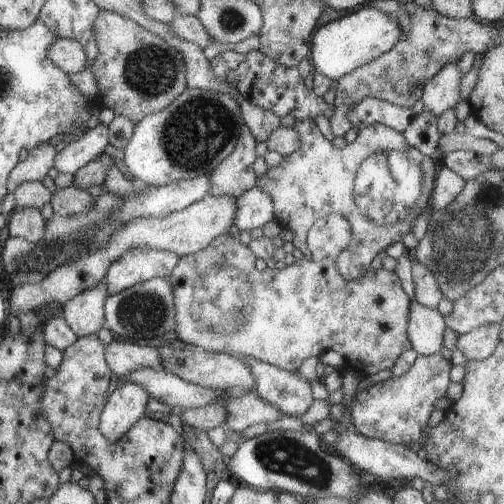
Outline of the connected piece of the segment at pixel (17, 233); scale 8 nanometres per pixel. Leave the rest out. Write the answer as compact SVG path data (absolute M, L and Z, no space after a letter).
M17 206L8 215L4 234L9 237L22 237L28 242L40 242L44 236L46 221L36 208Z

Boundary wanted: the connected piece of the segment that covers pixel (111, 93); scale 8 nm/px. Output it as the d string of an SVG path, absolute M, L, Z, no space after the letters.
M100 9L100 14L96 16L95 26L98 54L90 70L94 72L98 84L97 95L100 102L110 108L115 116L126 116L128 120L139 123L152 113L163 111L187 90L187 64L184 57L164 37L156 36L156 33L128 17L104 9Z

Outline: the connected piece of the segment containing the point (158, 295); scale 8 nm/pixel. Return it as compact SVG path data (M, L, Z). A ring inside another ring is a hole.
M154 277L117 294L108 295L104 305L105 324L119 340L162 336L176 326L175 291L167 277Z

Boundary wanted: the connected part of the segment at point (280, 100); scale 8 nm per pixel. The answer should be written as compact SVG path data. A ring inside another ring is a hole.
M258 49L247 54L235 51L221 52L210 61L210 66L220 80L227 80L227 71L234 72L239 78L235 87L238 97L247 98L250 104L259 106L262 110L272 111L281 119L288 114L296 120L305 118L314 120L321 115L329 119L336 110L333 103L329 104L322 96L316 96L313 89L309 90L304 86L304 78L300 76L299 66L284 68L284 65L276 64L276 61Z

